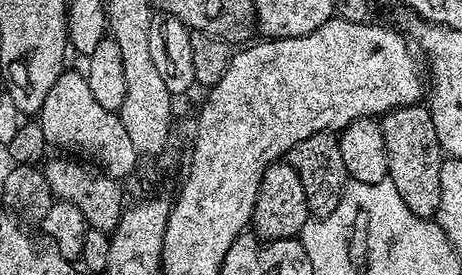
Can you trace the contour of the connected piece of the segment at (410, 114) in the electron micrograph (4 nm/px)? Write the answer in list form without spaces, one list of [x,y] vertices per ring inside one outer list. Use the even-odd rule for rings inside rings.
[[[426,104],[403,105],[382,114],[381,124],[385,135],[385,149],[389,159],[387,176],[397,187],[405,207],[413,215],[431,219],[439,212],[443,198],[443,162],[445,154],[437,139],[437,127],[433,127],[430,108]]]

